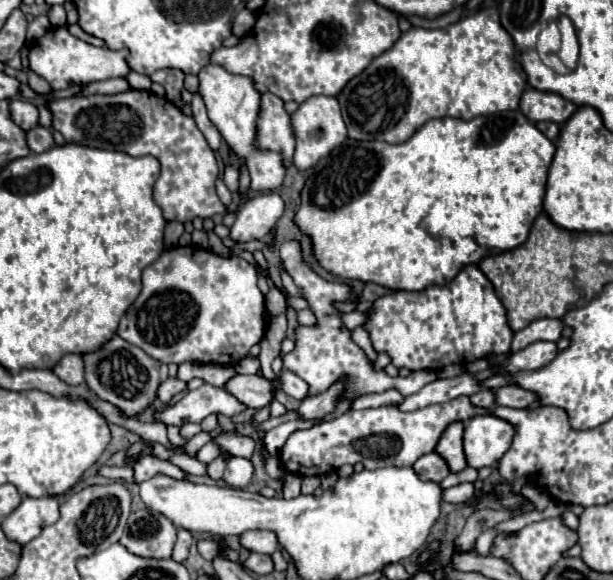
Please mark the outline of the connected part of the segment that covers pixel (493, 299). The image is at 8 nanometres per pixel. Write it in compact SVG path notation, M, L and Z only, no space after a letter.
M477 264L465 266L447 286L377 298L363 328L377 354L389 354L391 364L407 370L441 370L449 364L469 364L479 358L507 354L513 340L505 308Z

